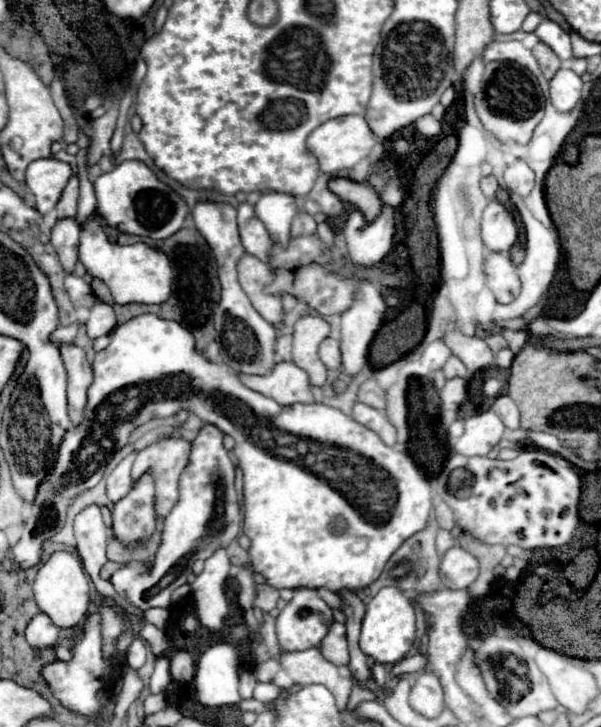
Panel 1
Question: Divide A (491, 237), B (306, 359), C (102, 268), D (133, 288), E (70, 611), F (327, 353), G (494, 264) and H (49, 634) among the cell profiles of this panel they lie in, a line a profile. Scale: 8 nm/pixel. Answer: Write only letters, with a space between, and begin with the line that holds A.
A
B
C D
E
F
G
H

